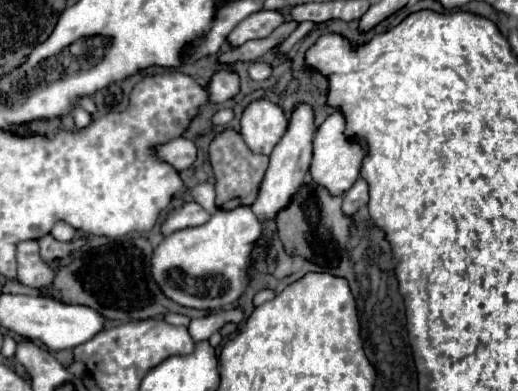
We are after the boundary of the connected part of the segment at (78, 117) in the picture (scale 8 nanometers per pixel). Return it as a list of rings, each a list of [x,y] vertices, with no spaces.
[[[75,106],[75,108],[73,108],[73,120],[75,120],[75,126],[77,126],[77,128],[85,128],[85,126],[91,124],[93,118],[91,118],[89,112],[85,112],[83,108]]]

